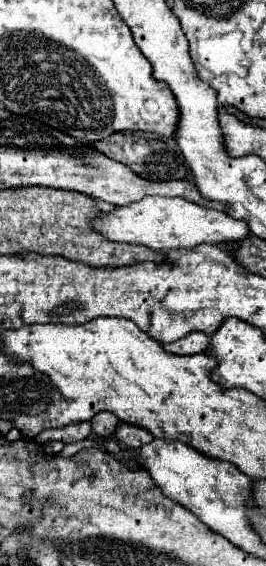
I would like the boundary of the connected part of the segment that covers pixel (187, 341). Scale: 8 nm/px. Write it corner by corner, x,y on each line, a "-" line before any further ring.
188,333
186,337
182,337
174,343
166,343
164,349
168,353
176,353
176,355
204,353
204,351
210,349
210,335
206,335
206,333

